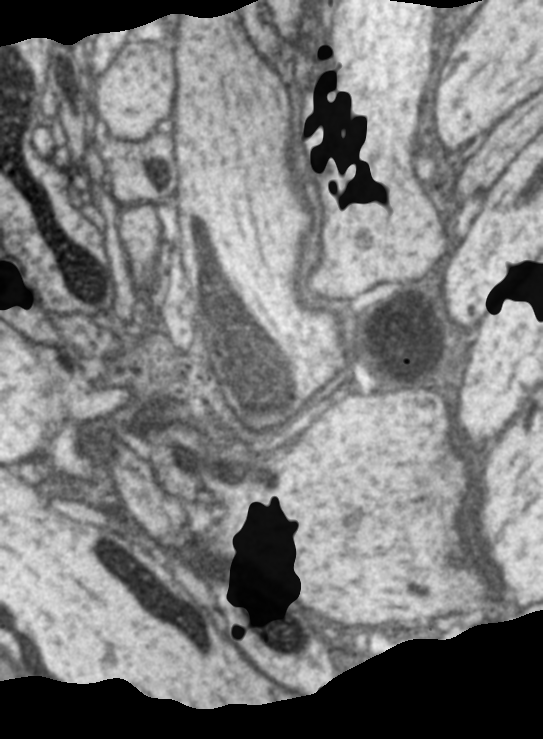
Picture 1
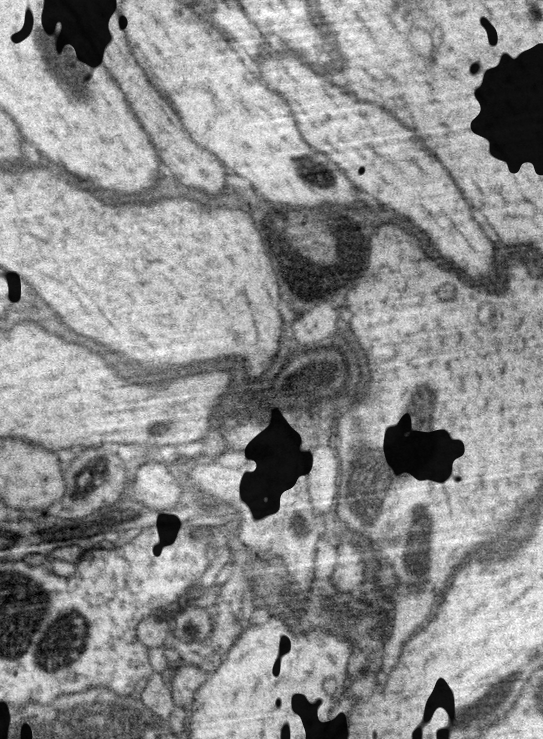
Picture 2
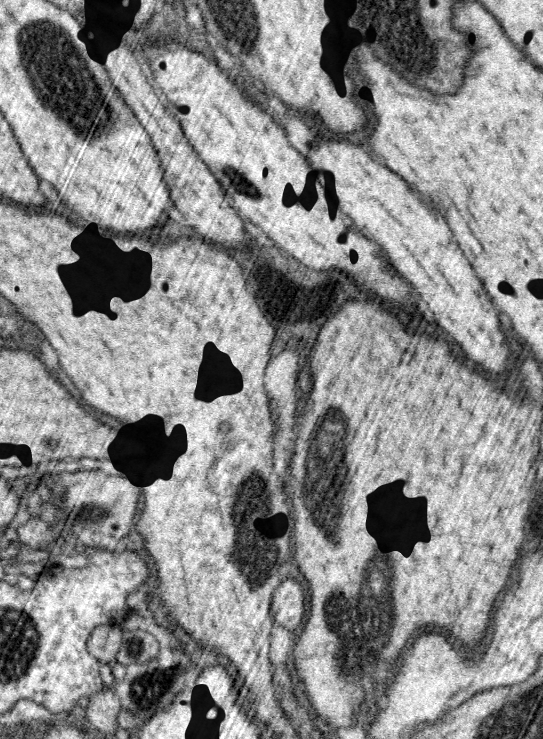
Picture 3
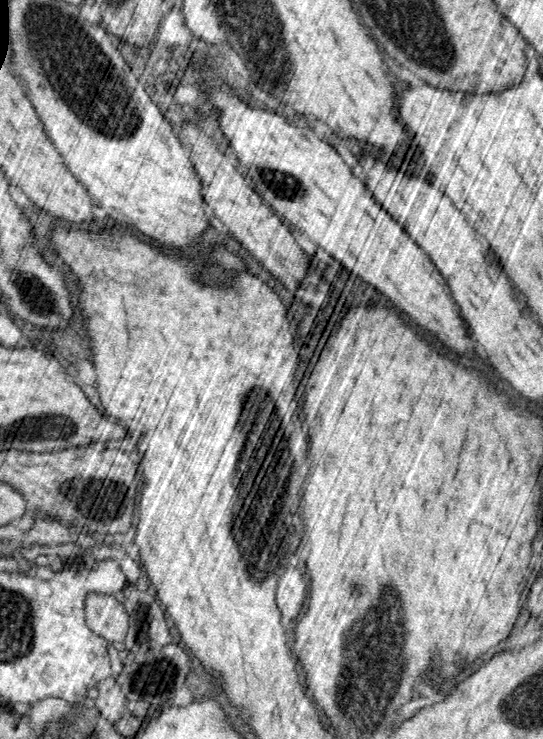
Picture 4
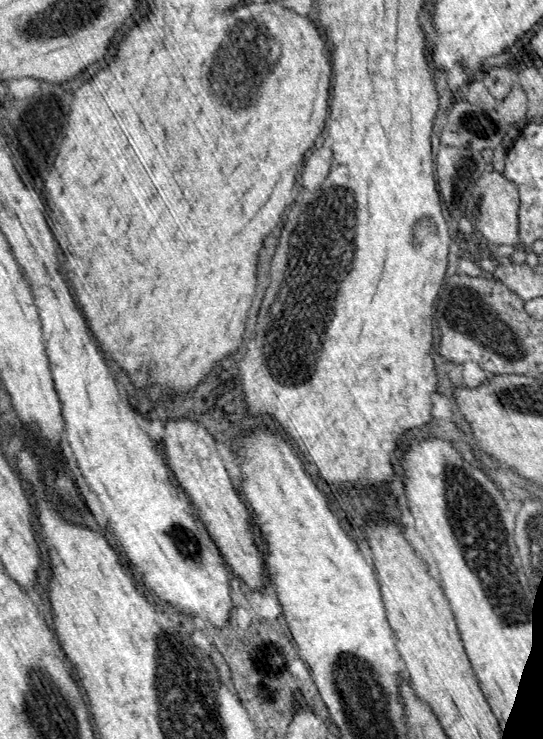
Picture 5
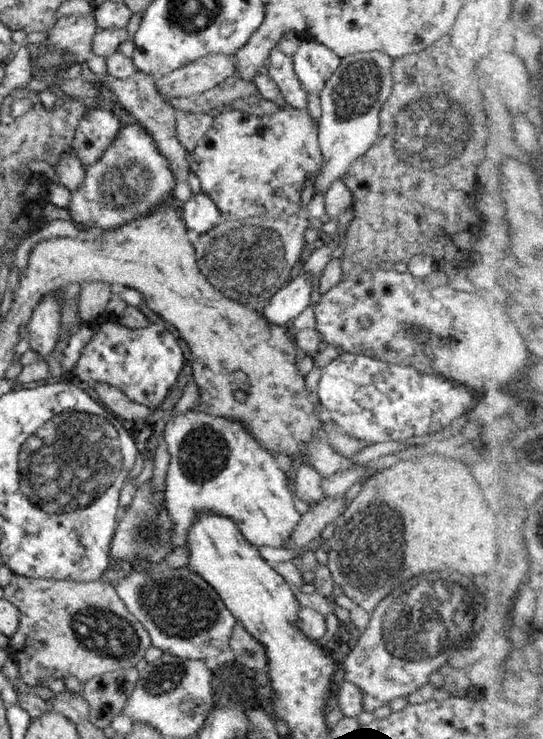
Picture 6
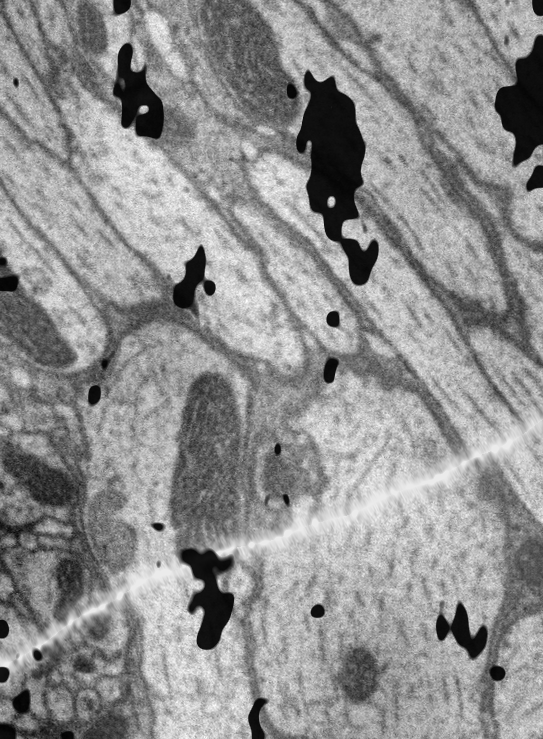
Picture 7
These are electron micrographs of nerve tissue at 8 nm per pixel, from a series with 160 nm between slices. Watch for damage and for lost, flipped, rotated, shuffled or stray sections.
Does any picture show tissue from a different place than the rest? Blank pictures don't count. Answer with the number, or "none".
6

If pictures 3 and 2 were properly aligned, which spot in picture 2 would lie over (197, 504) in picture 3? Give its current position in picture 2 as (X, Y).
(226, 482)

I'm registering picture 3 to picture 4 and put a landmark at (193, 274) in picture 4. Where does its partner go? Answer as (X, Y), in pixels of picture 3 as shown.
(178, 292)

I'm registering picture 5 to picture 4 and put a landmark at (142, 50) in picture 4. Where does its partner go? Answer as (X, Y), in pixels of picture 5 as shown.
(307, 733)

